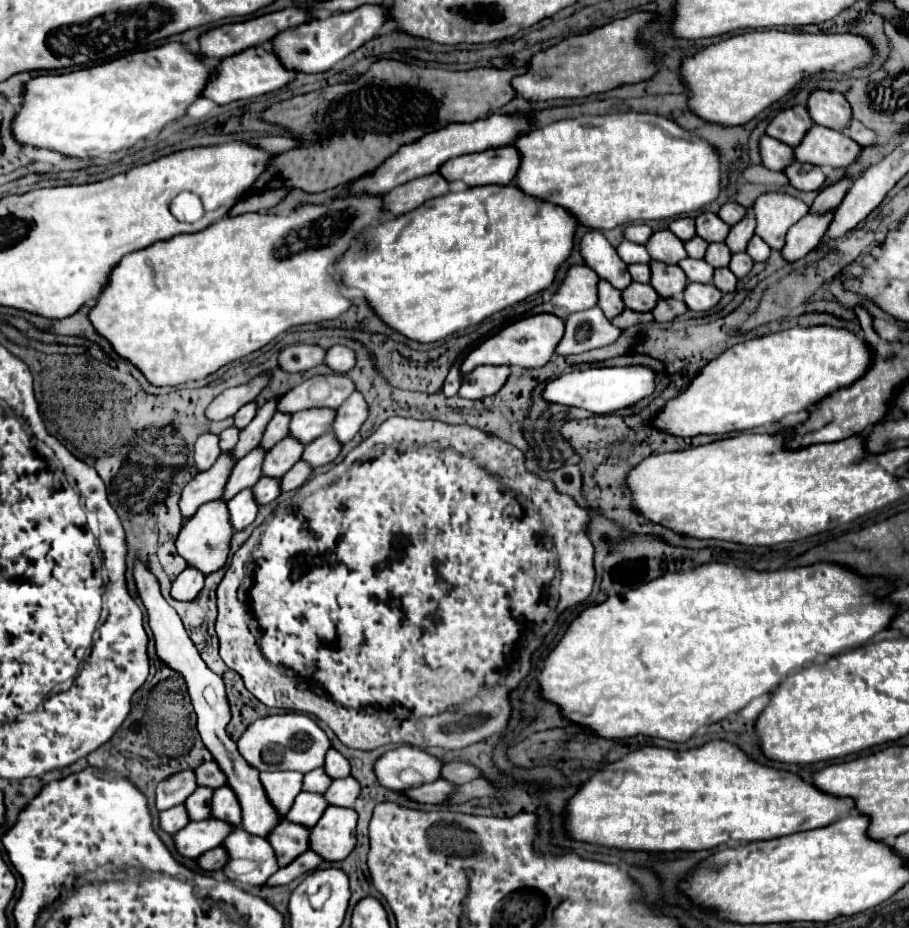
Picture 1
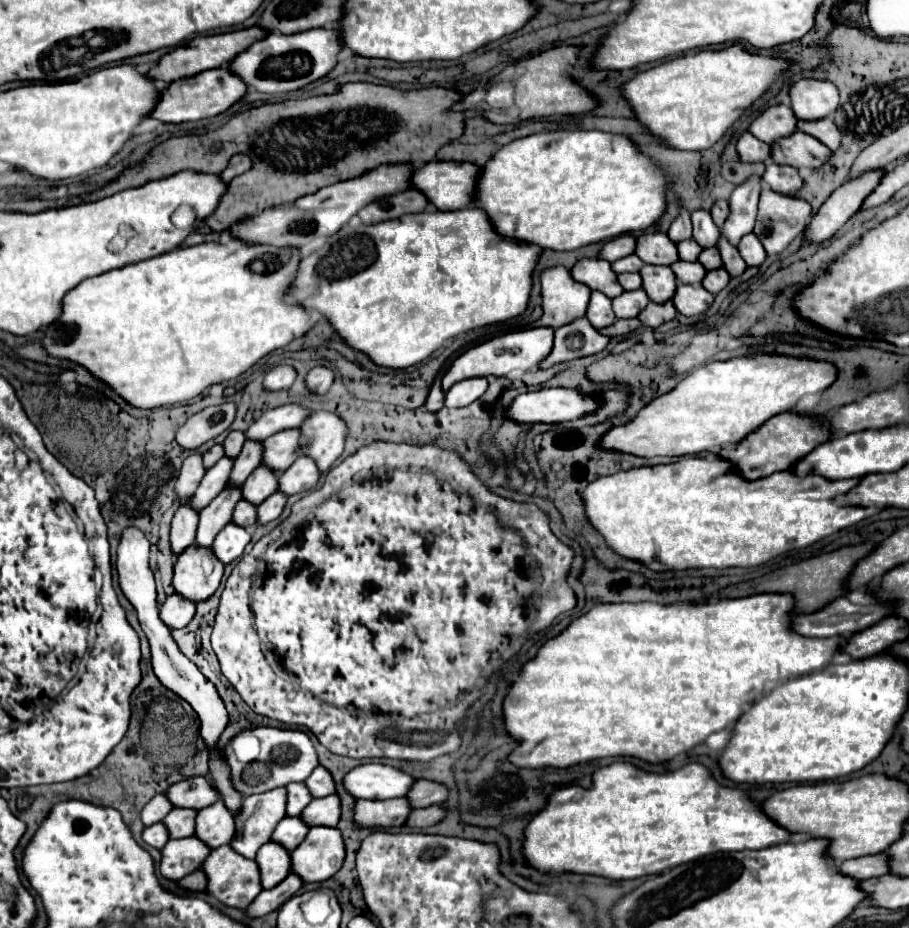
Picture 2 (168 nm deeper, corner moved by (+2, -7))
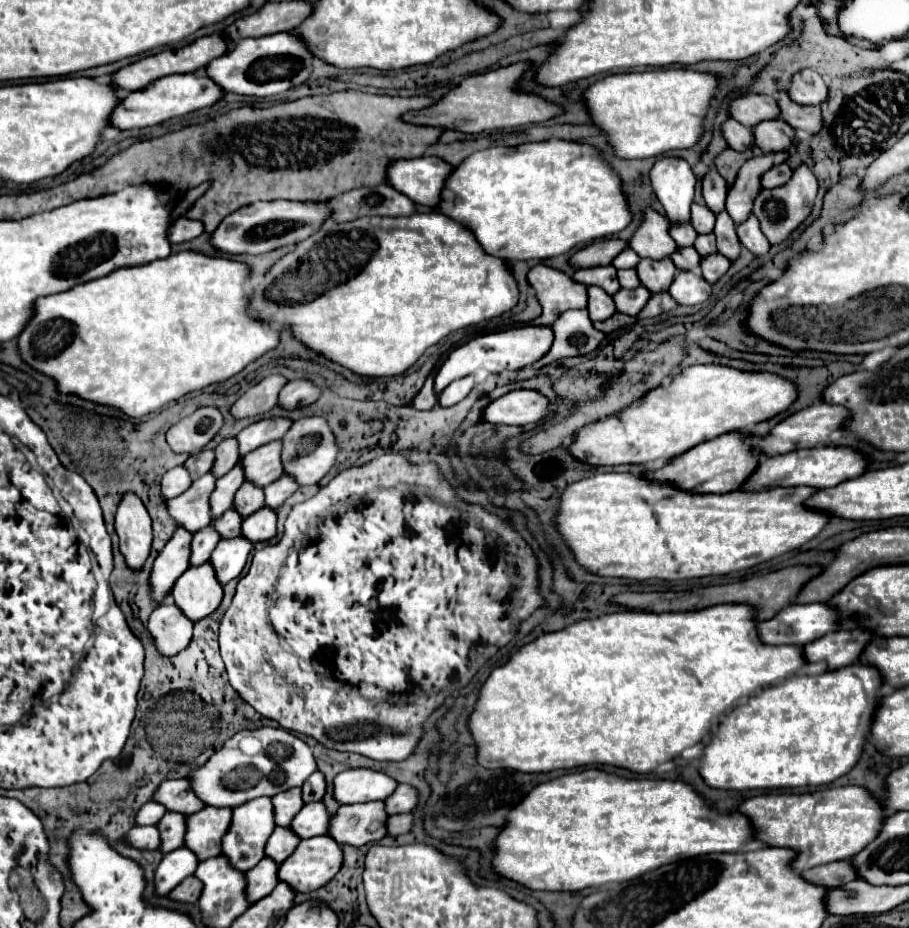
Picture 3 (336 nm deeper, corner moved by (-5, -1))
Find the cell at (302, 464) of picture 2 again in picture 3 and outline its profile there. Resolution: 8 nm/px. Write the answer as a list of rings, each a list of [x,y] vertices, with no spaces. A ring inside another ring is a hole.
[[[290,476],[278,478],[276,482],[272,482],[272,484],[266,486],[266,490],[264,490],[264,506],[272,508],[272,510],[280,508],[280,506],[284,504],[284,500],[286,500],[288,496],[292,496],[292,492],[294,492],[296,488],[298,488],[298,486],[296,486],[294,478],[290,478]]]

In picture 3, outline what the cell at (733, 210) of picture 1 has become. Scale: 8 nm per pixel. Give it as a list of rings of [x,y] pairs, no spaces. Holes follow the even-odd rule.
[[[710,168],[708,174],[702,178],[702,196],[706,206],[718,214],[724,210],[726,204],[726,194],[728,194],[728,186],[724,182],[724,178],[718,174],[716,168]]]

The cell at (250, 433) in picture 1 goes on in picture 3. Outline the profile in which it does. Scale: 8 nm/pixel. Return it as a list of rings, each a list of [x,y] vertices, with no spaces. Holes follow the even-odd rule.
[[[212,472],[204,474],[202,478],[194,480],[192,486],[172,498],[166,508],[170,518],[174,520],[176,528],[184,528],[190,534],[196,534],[196,530],[202,530],[204,526],[208,526],[210,518],[210,494],[214,490],[216,478],[212,476]]]

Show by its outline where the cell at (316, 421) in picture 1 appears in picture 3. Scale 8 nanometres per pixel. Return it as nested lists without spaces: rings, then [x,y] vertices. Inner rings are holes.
[[[270,442],[266,446],[260,446],[256,450],[252,450],[250,454],[240,458],[242,470],[244,470],[244,480],[252,482],[254,486],[268,486],[270,482],[274,482],[276,478],[280,478],[282,472],[282,464],[280,464],[280,446],[282,442]]]

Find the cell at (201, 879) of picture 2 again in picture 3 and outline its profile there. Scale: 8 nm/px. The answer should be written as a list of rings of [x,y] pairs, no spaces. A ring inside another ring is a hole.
[[[194,876],[184,878],[184,882],[180,882],[170,894],[168,898],[174,902],[184,902],[184,904],[194,904],[200,898],[202,892],[202,882]]]

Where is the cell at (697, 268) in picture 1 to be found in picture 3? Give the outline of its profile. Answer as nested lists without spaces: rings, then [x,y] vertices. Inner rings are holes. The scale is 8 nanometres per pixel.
[[[692,246],[678,248],[670,258],[672,258],[674,266],[680,268],[680,270],[688,270],[688,272],[698,272],[700,270],[700,254]]]

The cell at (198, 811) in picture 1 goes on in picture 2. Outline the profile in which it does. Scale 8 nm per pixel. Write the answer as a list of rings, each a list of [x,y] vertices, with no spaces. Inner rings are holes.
[[[173,808],[163,822],[165,822],[171,838],[183,838],[183,836],[195,834],[195,818],[197,818],[197,810],[193,810],[193,808],[185,808],[185,810]]]

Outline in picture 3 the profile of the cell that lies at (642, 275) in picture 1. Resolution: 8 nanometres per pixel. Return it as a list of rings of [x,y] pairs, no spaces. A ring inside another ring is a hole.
[[[618,270],[618,282],[620,282],[622,288],[630,288],[630,290],[640,286],[636,270]]]

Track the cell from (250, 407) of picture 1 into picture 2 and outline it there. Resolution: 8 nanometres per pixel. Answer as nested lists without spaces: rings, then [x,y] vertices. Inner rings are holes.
[[[231,430],[229,432],[229,436],[225,438],[225,442],[223,442],[223,446],[225,446],[225,454],[227,456],[239,456],[239,452],[241,452],[241,448],[243,448],[243,444],[245,444],[245,432],[241,432],[241,430]]]

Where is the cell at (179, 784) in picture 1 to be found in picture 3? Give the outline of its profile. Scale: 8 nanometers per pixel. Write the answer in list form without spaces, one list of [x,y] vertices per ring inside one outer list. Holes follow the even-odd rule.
[[[146,802],[138,814],[136,814],[136,824],[140,826],[156,826],[160,822],[160,818],[166,814],[166,808],[158,802]]]

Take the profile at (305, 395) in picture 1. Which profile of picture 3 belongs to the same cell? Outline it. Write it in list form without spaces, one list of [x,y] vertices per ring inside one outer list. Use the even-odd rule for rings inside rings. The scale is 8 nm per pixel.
[[[268,418],[268,420],[260,420],[260,422],[250,424],[248,428],[244,428],[236,436],[240,456],[256,450],[258,446],[280,440],[288,432],[290,426],[292,426],[292,422],[288,418]]]

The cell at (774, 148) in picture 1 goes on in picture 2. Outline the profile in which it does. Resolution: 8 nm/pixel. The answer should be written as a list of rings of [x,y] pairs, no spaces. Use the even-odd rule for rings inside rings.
[[[745,132],[739,142],[737,142],[737,152],[741,156],[743,162],[763,162],[769,164],[771,162],[771,146],[757,140],[753,134]]]

